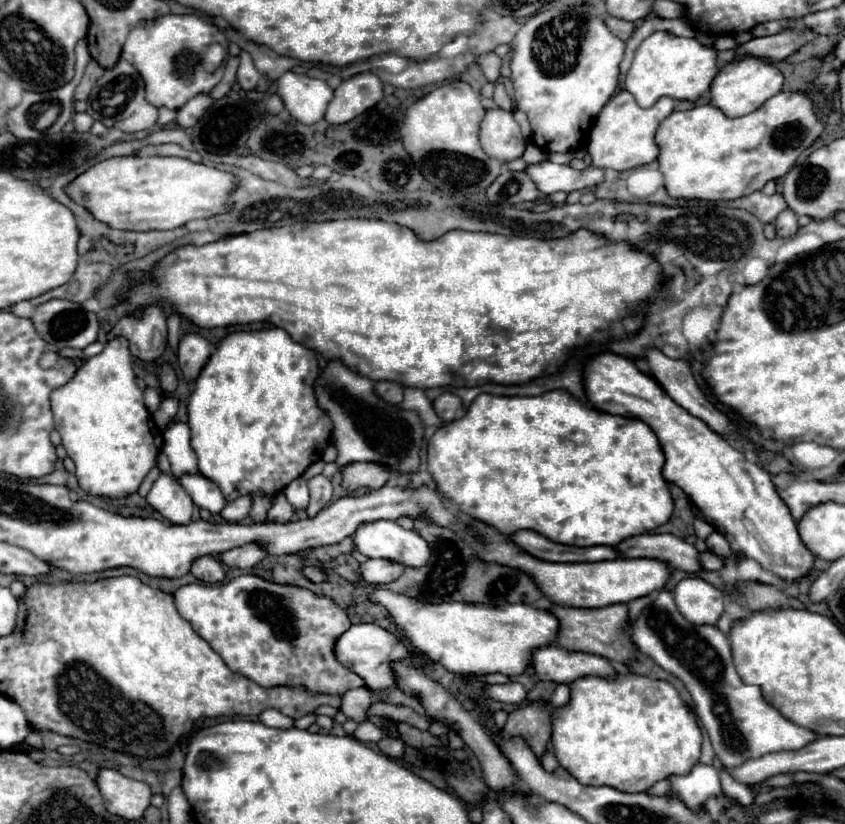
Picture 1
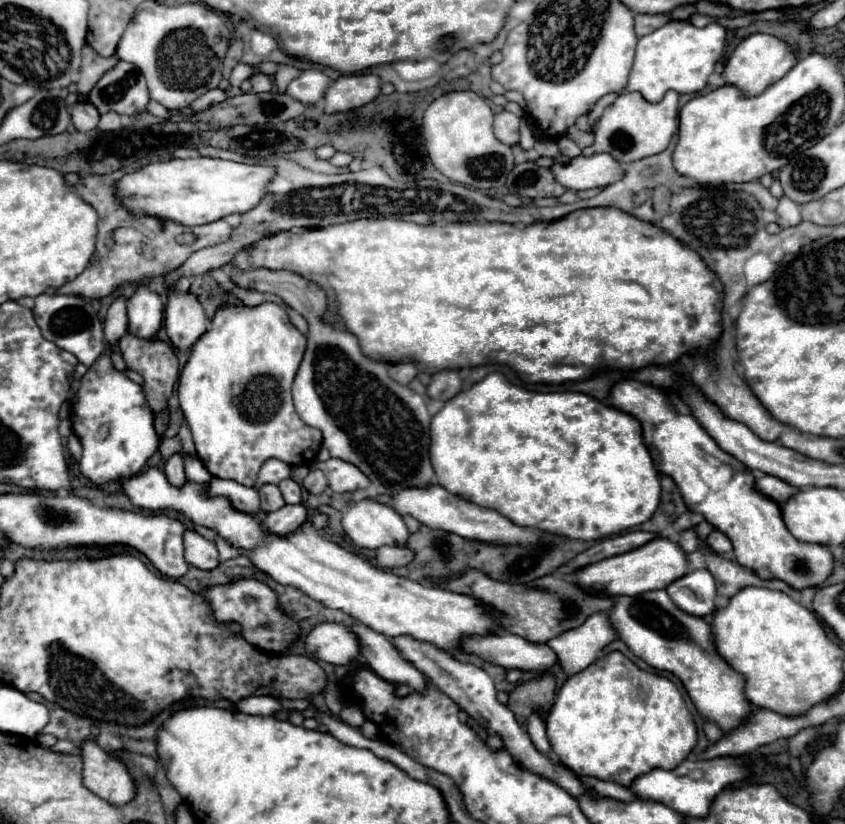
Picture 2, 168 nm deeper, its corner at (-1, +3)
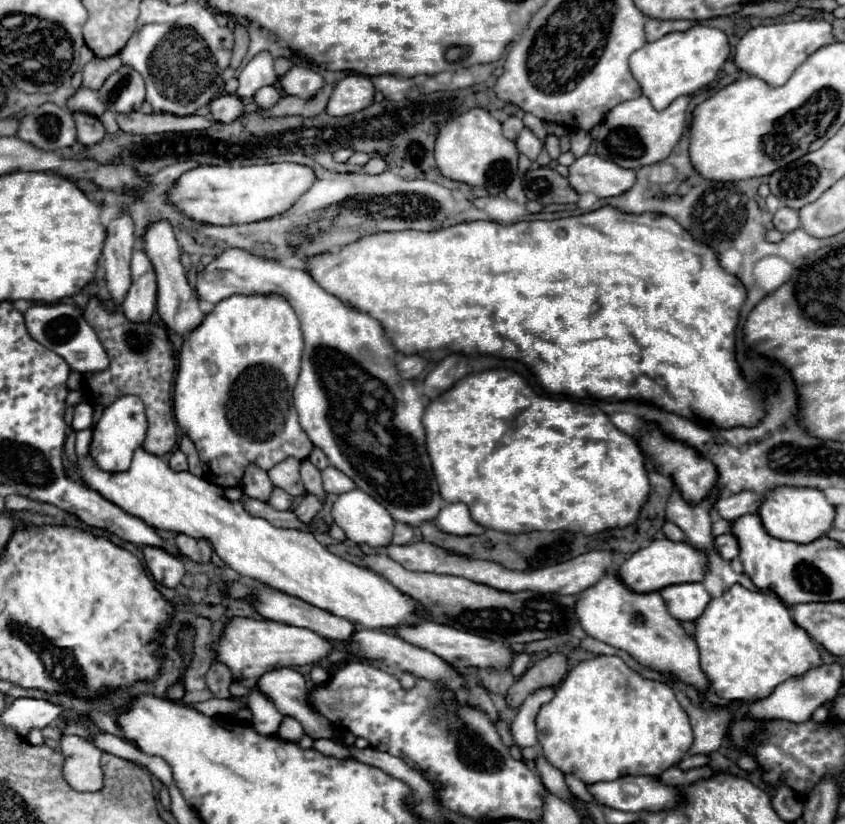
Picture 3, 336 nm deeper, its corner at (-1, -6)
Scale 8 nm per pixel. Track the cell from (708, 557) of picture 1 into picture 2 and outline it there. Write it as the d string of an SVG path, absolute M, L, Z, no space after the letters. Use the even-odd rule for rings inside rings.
M691 529L681 531L681 535L679 535L679 545L681 545L687 553L695 551L695 549L697 549L697 535L695 535L695 531L691 531Z

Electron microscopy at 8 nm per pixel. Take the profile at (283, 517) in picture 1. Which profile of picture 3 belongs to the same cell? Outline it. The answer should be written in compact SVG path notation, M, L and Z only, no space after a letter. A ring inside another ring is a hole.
M249 466L243 476L243 492L251 498L269 502L269 496L273 492L273 484L271 484L267 472L257 466Z

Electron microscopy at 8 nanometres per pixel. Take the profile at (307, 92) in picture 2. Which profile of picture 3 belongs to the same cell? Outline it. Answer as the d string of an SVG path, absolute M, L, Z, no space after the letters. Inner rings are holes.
M293 66L283 78L281 78L281 88L285 94L299 96L299 98L313 98L317 90L323 88L323 78L321 74L303 68L303 66Z

